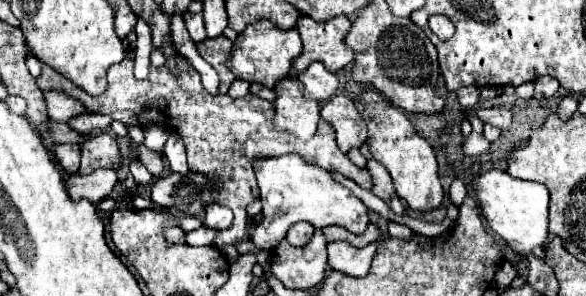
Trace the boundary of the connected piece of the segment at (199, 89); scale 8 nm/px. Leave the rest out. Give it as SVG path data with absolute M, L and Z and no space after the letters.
M178 56L176 64L180 68L180 76L172 76L168 68L156 70L150 66L150 76L146 80L136 80L132 72L132 60L124 58L120 64L110 66L108 70L108 90L100 96L88 96L86 92L78 90L70 80L66 80L62 74L54 72L50 66L42 66L42 76L36 80L40 90L60 88L68 92L70 96L82 100L94 114L106 114L112 116L112 120L122 122L124 126L144 126L150 122L164 122L174 126L174 132L184 140L186 152L188 152L188 166L192 172L202 174L208 180L220 180L222 186L214 190L214 202L220 206L226 206L234 212L234 222L230 228L218 232L214 238L214 246L222 250L226 244L238 244L244 238L246 232L246 206L254 200L258 200L258 186L254 178L252 160L254 158L272 158L282 154L298 154L306 162L320 166L324 170L340 172L346 178L352 178L360 188L372 190L374 182L366 168L358 168L348 160L346 154L338 150L334 128L328 122L320 122L320 128L310 138L310 142L302 142L296 136L276 130L272 126L274 116L274 104L270 100L262 100L258 96L244 96L244 98L230 98L230 96L214 96L204 90L200 82L200 74L190 68L186 58Z

